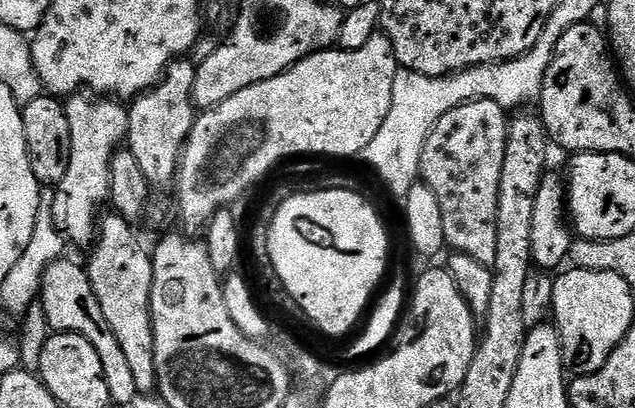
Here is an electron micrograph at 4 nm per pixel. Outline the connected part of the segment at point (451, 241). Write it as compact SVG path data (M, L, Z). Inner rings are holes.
M474 100L462 104L458 108L450 108L450 112L446 112L446 116L442 116L442 120L438 120L438 124L434 124L434 128L426 136L426 144L422 148L422 156L420 157L419 181L428 186L430 192L434 192L435 198L438 199L438 209L442 212L442 232L444 233L445 247L449 251L470 256L473 260L478 260L478 264L483 266L492 267L494 256L498 254L498 184L502 182L502 160L506 160L508 119L509 115L501 106L494 104L494 100Z

